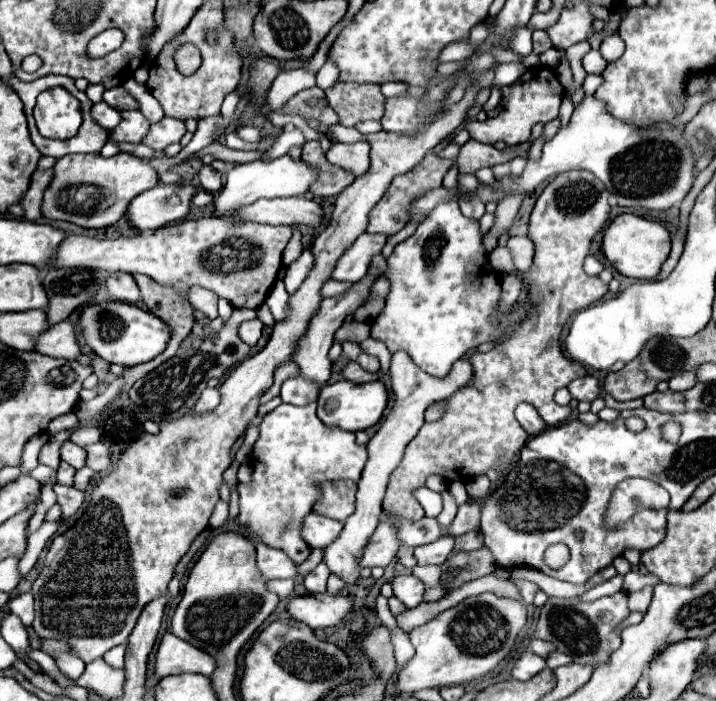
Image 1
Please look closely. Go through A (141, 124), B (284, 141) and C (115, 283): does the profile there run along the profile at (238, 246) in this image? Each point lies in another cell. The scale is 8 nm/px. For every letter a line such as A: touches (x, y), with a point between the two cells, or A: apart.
A: apart
B: apart
C: touches (121, 271)

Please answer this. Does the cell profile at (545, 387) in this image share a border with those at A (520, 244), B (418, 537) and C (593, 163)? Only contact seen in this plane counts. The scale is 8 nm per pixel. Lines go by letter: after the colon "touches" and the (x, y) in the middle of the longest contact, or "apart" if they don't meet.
A: touches (534, 254)
B: touches (405, 518)
C: touches (581, 169)

